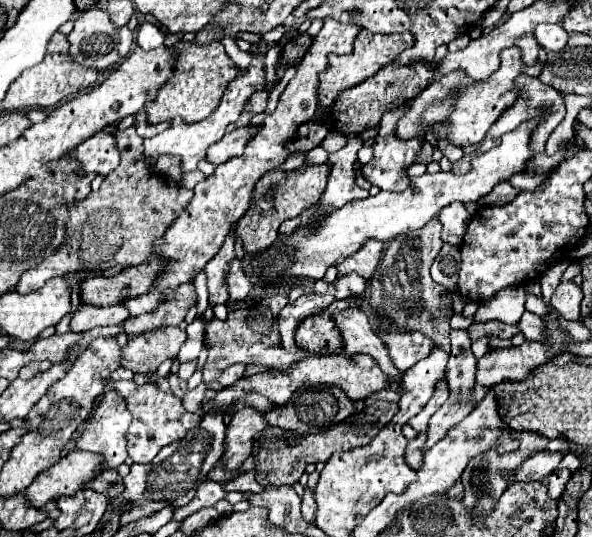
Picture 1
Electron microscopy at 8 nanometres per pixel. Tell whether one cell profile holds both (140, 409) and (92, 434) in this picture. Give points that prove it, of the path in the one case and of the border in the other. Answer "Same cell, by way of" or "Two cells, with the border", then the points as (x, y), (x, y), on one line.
Two cells, with the border (125, 398), (127, 409), (129, 409), (130, 414), (133, 416), (132, 423), (129, 425), (126, 434), (128, 456)

